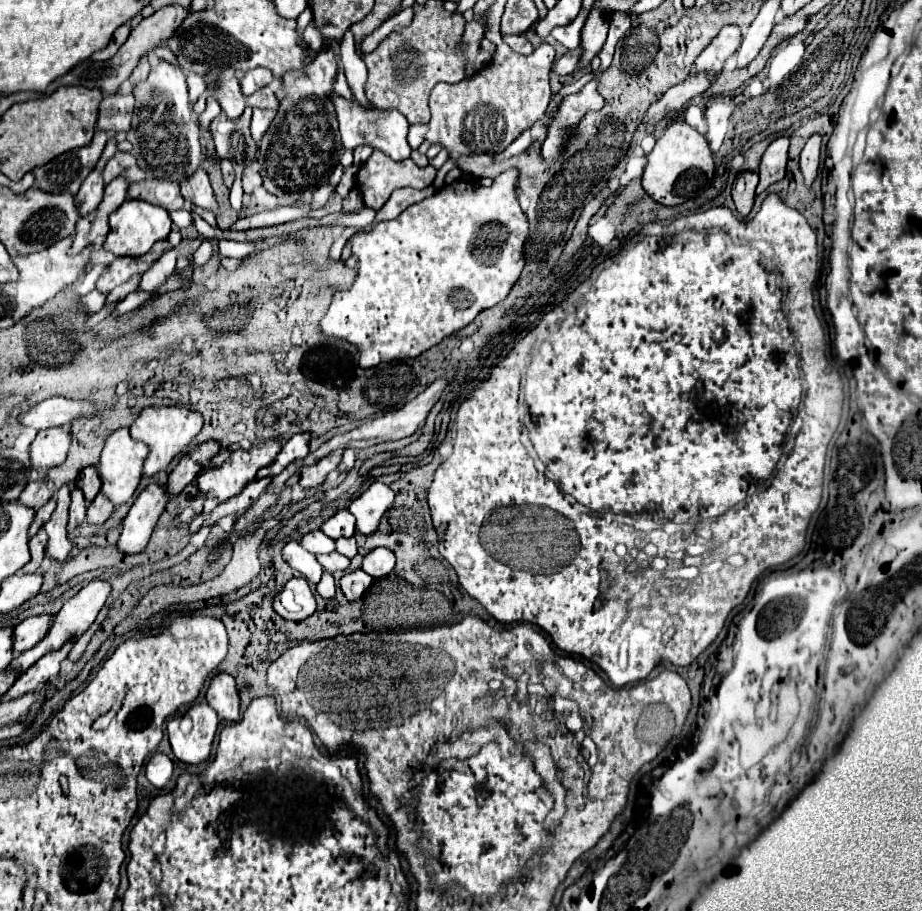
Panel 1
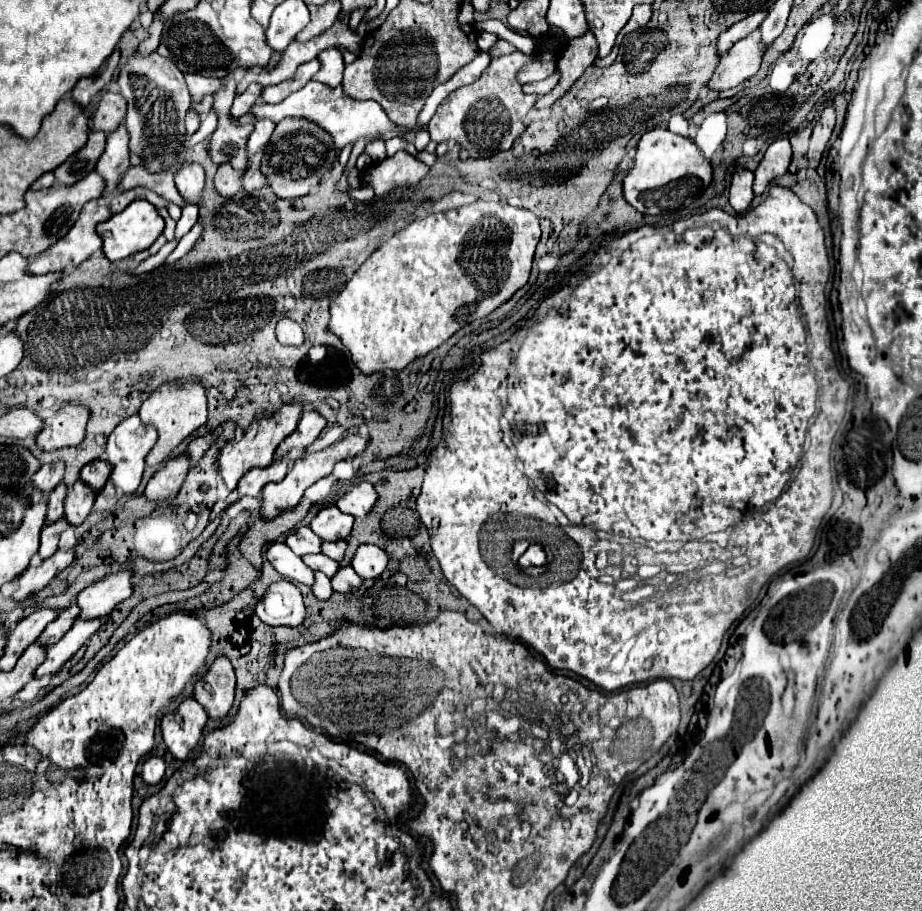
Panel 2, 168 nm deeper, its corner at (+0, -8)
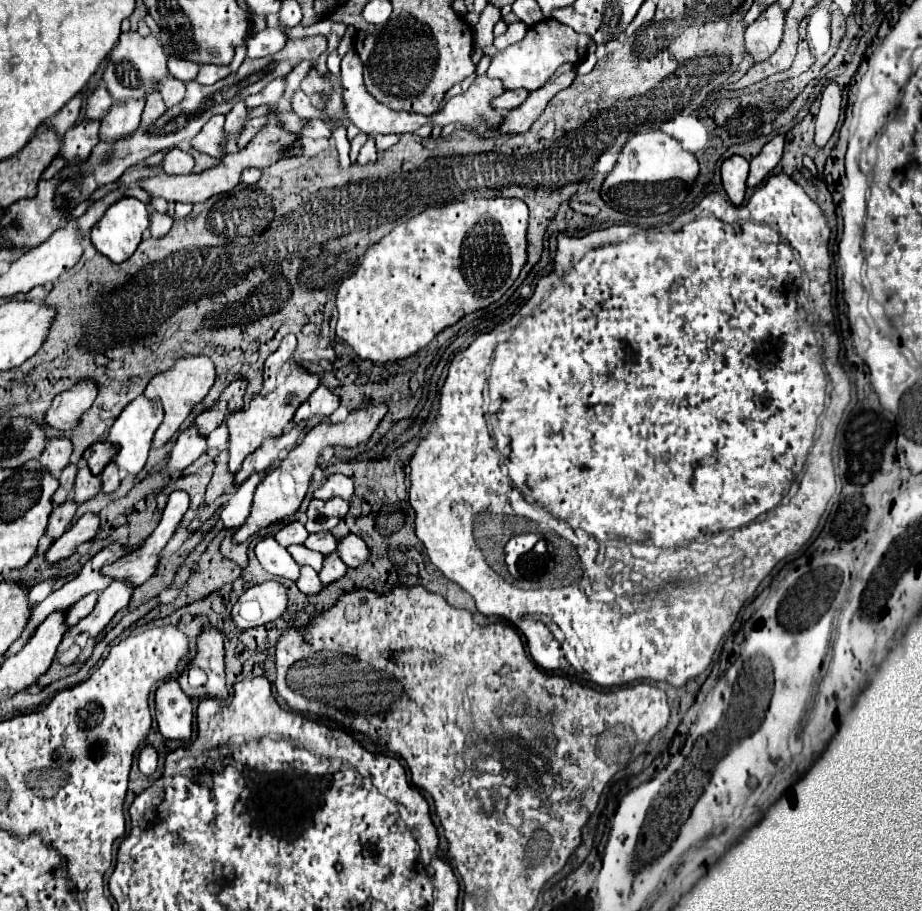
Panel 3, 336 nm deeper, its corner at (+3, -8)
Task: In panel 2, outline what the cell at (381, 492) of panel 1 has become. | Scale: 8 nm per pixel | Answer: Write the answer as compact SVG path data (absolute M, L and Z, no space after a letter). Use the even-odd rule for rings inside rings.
M362 481L360 485L352 487L336 505L340 511L344 511L348 515L352 515L356 519L364 519L376 507L376 503L378 503L376 489L370 483Z

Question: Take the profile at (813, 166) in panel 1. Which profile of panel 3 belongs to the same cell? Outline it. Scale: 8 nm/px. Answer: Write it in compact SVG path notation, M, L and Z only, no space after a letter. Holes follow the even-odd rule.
M829 83L823 91L821 109L817 113L817 129L815 129L815 141L819 147L827 143L827 139L833 135L837 121L841 113L841 89L837 83ZM831 91L831 93L829 93Z

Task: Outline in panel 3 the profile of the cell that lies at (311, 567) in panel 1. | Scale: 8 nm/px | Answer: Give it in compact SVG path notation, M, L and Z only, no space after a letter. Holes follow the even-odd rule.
M271 535L261 539L255 545L255 555L257 555L257 561L261 563L261 567L265 571L269 571L271 575L285 577L285 579L291 579L291 581L295 581L299 577L299 565L287 553L287 549L281 547Z

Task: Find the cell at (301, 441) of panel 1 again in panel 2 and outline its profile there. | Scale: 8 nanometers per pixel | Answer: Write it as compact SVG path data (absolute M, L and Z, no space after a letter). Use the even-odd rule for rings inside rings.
M306 407L294 435L290 435L290 439L286 439L286 443L282 443L282 447L278 447L274 459L280 459L288 453L302 455L306 451L306 447L320 435L324 425L326 425L326 421L316 411L310 411L310 407Z

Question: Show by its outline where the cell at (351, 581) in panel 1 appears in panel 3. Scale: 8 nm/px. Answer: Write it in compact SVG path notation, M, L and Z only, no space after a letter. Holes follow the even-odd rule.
M331 553L331 555L325 555L325 561L323 561L323 567L319 571L319 579L323 585L327 583L333 583L337 579L341 579L341 575L347 573L347 565L339 559L337 553Z

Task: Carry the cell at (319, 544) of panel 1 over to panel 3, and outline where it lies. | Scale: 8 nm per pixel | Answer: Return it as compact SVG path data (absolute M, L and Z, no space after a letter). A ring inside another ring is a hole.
M291 521L287 523L285 527L281 527L277 533L275 533L275 539L279 545L283 547L289 547L289 545L303 545L305 539L307 539L307 529L303 523L299 521Z

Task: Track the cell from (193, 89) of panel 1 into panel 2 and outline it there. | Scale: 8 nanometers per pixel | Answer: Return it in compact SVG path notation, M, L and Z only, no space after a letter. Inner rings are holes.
M189 109L186 118L185 118L185 125L186 125L186 135L188 137L192 135L200 126L201 118L195 111Z

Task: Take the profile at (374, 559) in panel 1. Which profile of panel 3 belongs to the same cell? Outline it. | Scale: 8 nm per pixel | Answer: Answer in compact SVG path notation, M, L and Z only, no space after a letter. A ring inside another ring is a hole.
M347 533L339 543L337 543L337 553L341 557L341 561L347 567L359 567L359 563L363 563L363 559L369 557L367 545L363 539L359 539L353 533Z

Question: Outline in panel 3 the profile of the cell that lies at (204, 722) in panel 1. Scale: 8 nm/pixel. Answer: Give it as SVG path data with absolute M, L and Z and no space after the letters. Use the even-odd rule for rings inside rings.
M175 679L159 685L155 691L155 717L163 737L189 741L193 723L191 699L181 691Z

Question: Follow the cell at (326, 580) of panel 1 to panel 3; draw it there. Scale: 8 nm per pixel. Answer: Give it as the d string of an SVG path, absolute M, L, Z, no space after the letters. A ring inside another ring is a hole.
M301 567L301 575L295 583L297 583L299 591L303 591L303 593L319 593L323 587L317 577L317 571L313 567Z

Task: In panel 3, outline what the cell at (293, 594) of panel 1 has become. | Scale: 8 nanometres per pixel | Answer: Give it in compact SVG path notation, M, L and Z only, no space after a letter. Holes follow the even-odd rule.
M267 581L249 587L233 605L231 619L239 629L251 629L275 621L287 609L285 587L277 581Z

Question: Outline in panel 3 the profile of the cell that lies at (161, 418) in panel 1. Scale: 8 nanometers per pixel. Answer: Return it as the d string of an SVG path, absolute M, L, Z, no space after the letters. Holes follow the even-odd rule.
M205 355L177 359L173 367L157 373L149 381L149 385L145 389L145 395L151 397L151 399L159 397L161 403L163 403L163 409L165 409L165 419L163 419L163 423L159 425L159 429L157 429L157 433L153 437L153 447L163 447L173 437L173 433L181 427L185 417L191 413L191 409L207 395L213 381L215 381L215 365Z

